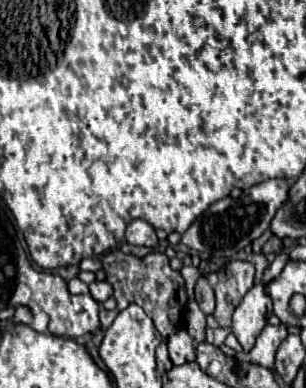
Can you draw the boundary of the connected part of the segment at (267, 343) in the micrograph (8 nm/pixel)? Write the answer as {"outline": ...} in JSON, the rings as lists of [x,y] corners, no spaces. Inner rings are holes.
{"outline":[[[267,325],[261,335],[257,337],[255,347],[249,353],[236,352],[226,345],[220,346],[220,349],[227,355],[237,358],[241,362],[257,363],[261,367],[267,367],[275,371],[275,351],[279,349],[281,341],[287,337],[287,327],[285,325]]]}

